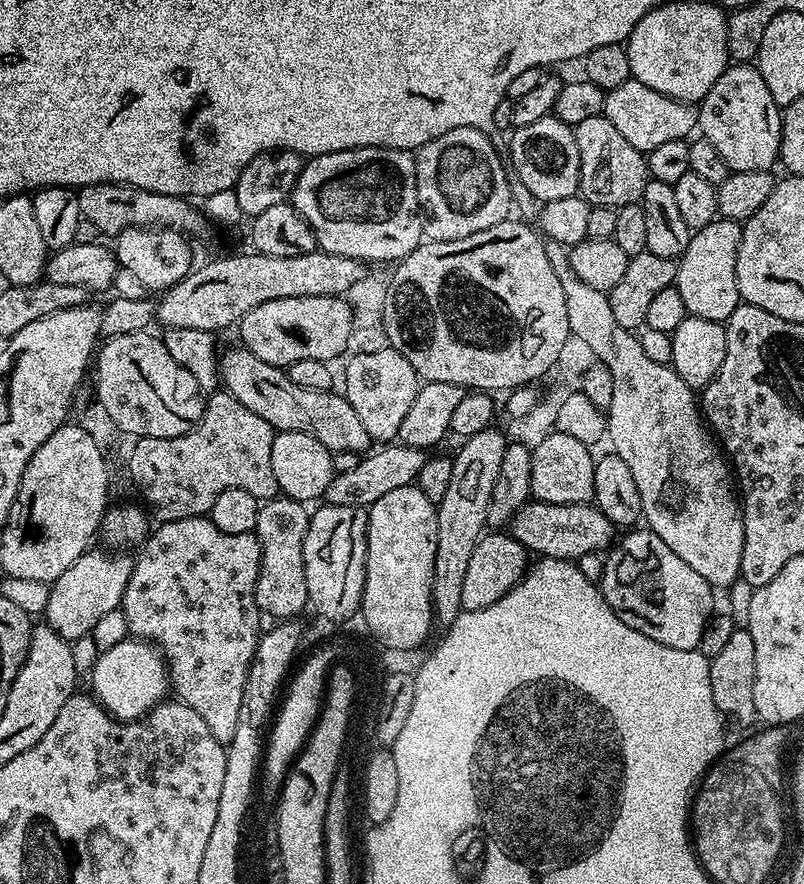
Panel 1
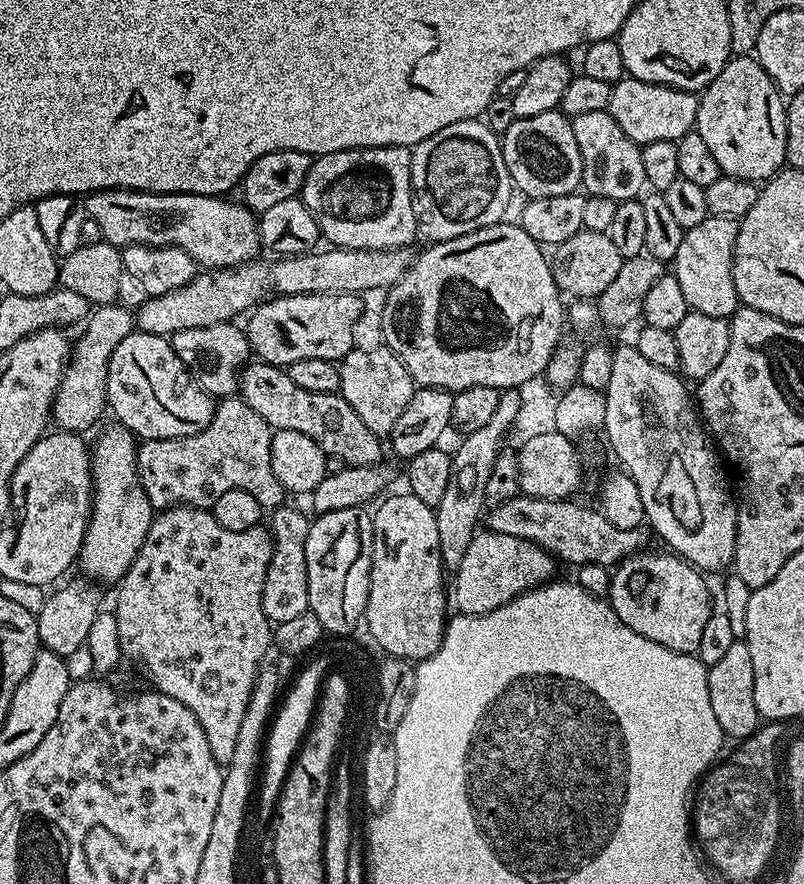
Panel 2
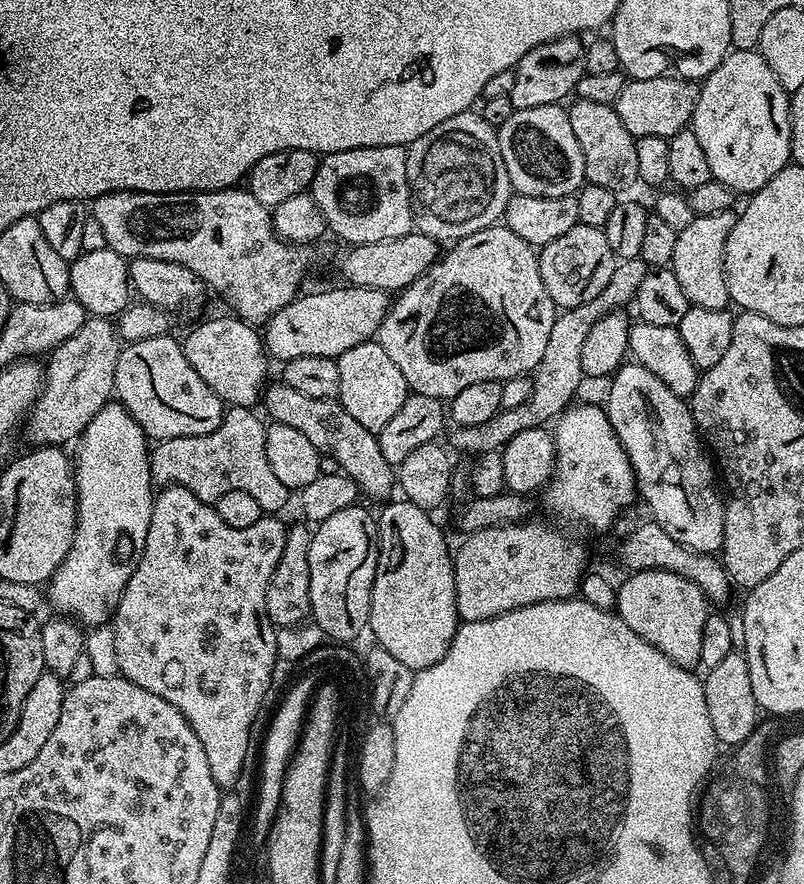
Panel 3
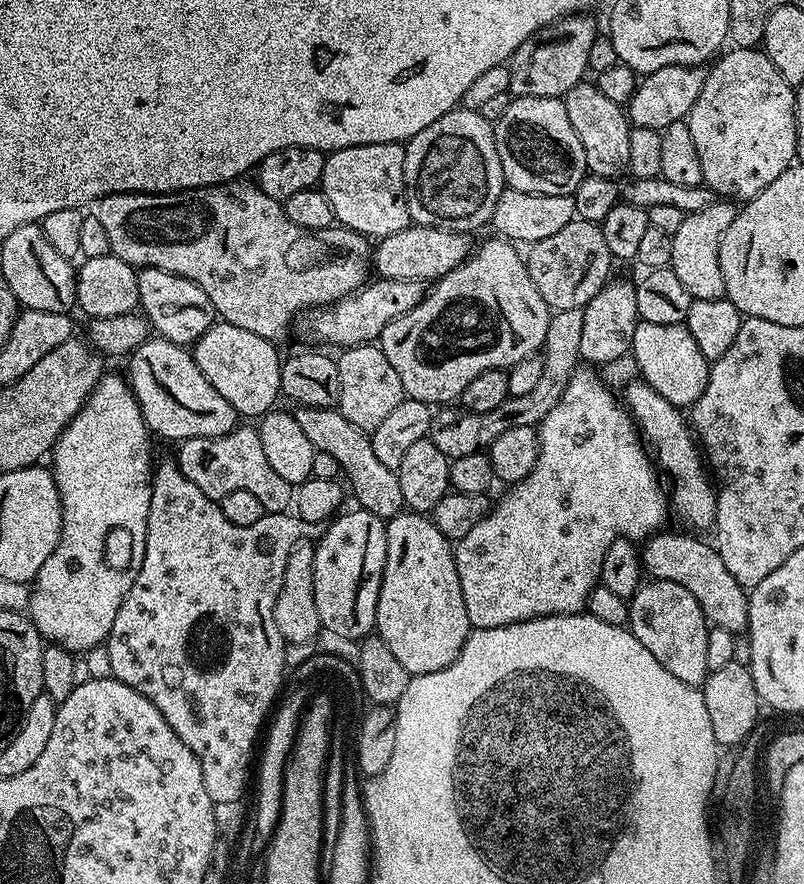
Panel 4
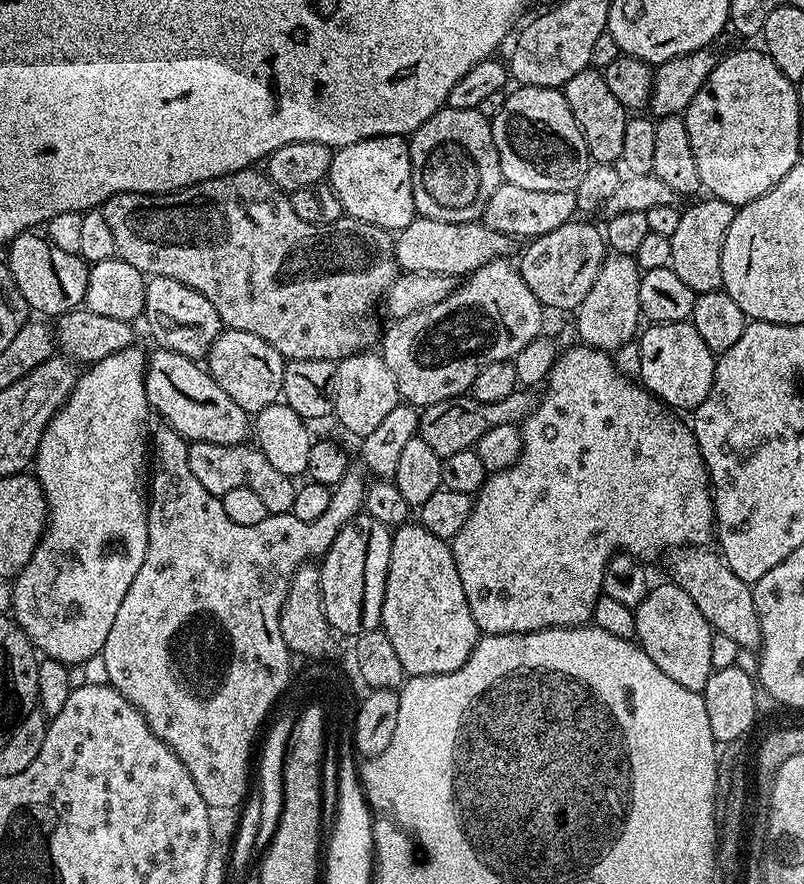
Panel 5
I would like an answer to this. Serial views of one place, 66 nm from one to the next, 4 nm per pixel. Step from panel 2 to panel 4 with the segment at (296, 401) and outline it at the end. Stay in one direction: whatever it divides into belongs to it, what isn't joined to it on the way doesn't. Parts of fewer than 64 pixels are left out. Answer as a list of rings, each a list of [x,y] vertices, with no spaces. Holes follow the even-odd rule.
[[[297,407],[294,415],[298,426],[306,430],[306,438],[316,447],[317,452],[325,452],[338,462],[343,479],[352,483],[352,492],[363,511],[374,514],[385,522],[393,520],[399,512],[405,511],[402,498],[402,486],[398,486],[398,478],[393,469],[387,468],[374,455],[369,433],[354,426],[336,408],[302,408]]]

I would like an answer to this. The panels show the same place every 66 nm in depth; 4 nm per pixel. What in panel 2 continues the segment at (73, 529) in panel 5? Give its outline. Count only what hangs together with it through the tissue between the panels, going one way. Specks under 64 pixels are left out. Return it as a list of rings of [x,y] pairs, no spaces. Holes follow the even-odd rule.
[[[111,426],[96,440],[92,454],[92,513],[80,547],[78,568],[115,585],[130,570],[152,525],[154,509],[142,490],[136,465],[137,437],[128,428]]]

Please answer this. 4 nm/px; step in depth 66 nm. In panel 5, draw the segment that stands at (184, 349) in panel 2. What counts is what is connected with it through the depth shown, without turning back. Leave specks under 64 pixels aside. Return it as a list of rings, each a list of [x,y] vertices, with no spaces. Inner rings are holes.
[[[229,328],[221,331],[220,337],[212,343],[206,357],[206,371],[244,412],[255,414],[281,399],[285,363],[284,356],[278,354],[270,342],[258,338],[258,334]]]

